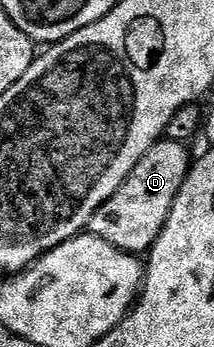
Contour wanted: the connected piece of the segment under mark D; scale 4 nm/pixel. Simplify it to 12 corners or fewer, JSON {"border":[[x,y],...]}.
{"border":[[161,138],[90,218],[123,252],[151,252],[193,166]]}

